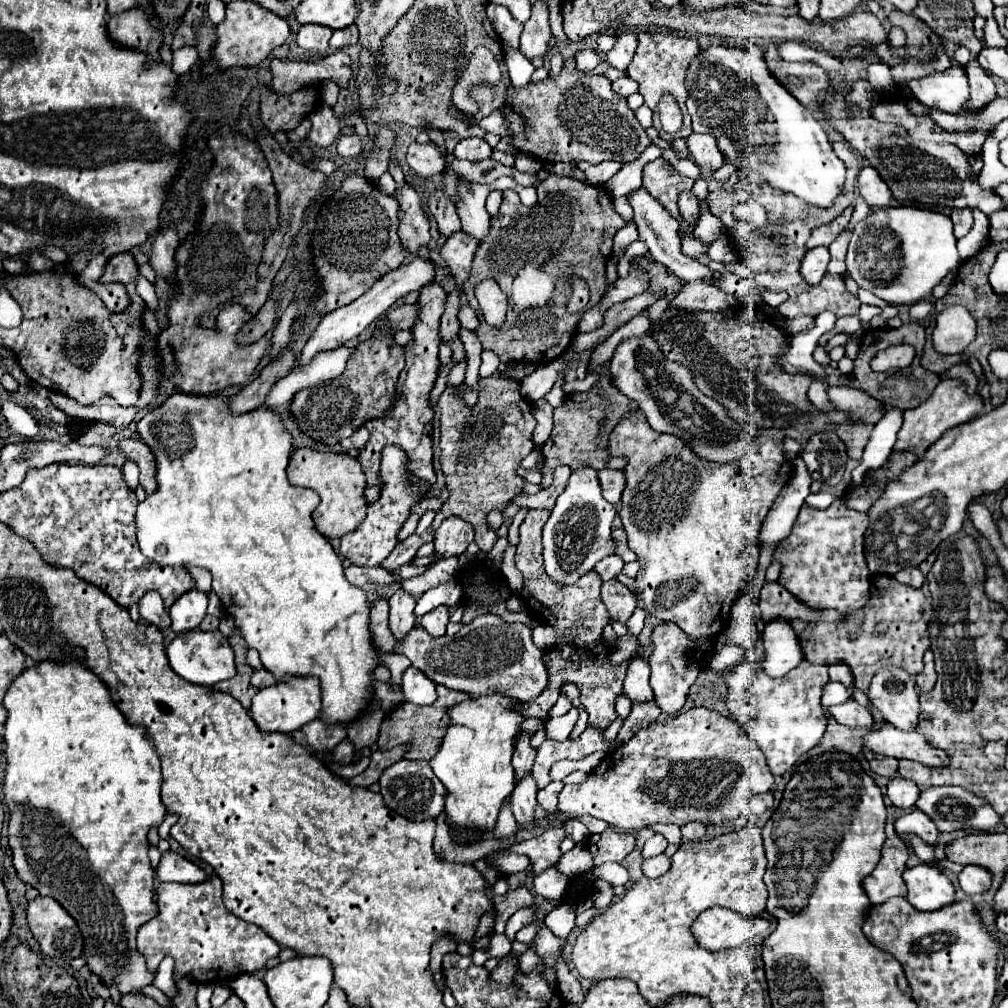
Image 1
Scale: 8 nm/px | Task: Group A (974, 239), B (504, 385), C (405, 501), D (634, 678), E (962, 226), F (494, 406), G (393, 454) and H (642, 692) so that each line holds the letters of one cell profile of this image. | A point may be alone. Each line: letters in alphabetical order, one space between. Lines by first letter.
A
B F
C G
D H
E

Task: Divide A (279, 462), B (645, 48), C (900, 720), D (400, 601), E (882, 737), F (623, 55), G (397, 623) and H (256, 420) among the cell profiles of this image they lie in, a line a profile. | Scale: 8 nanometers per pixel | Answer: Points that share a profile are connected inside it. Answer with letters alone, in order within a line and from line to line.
A H
B
C
D G
E
F

